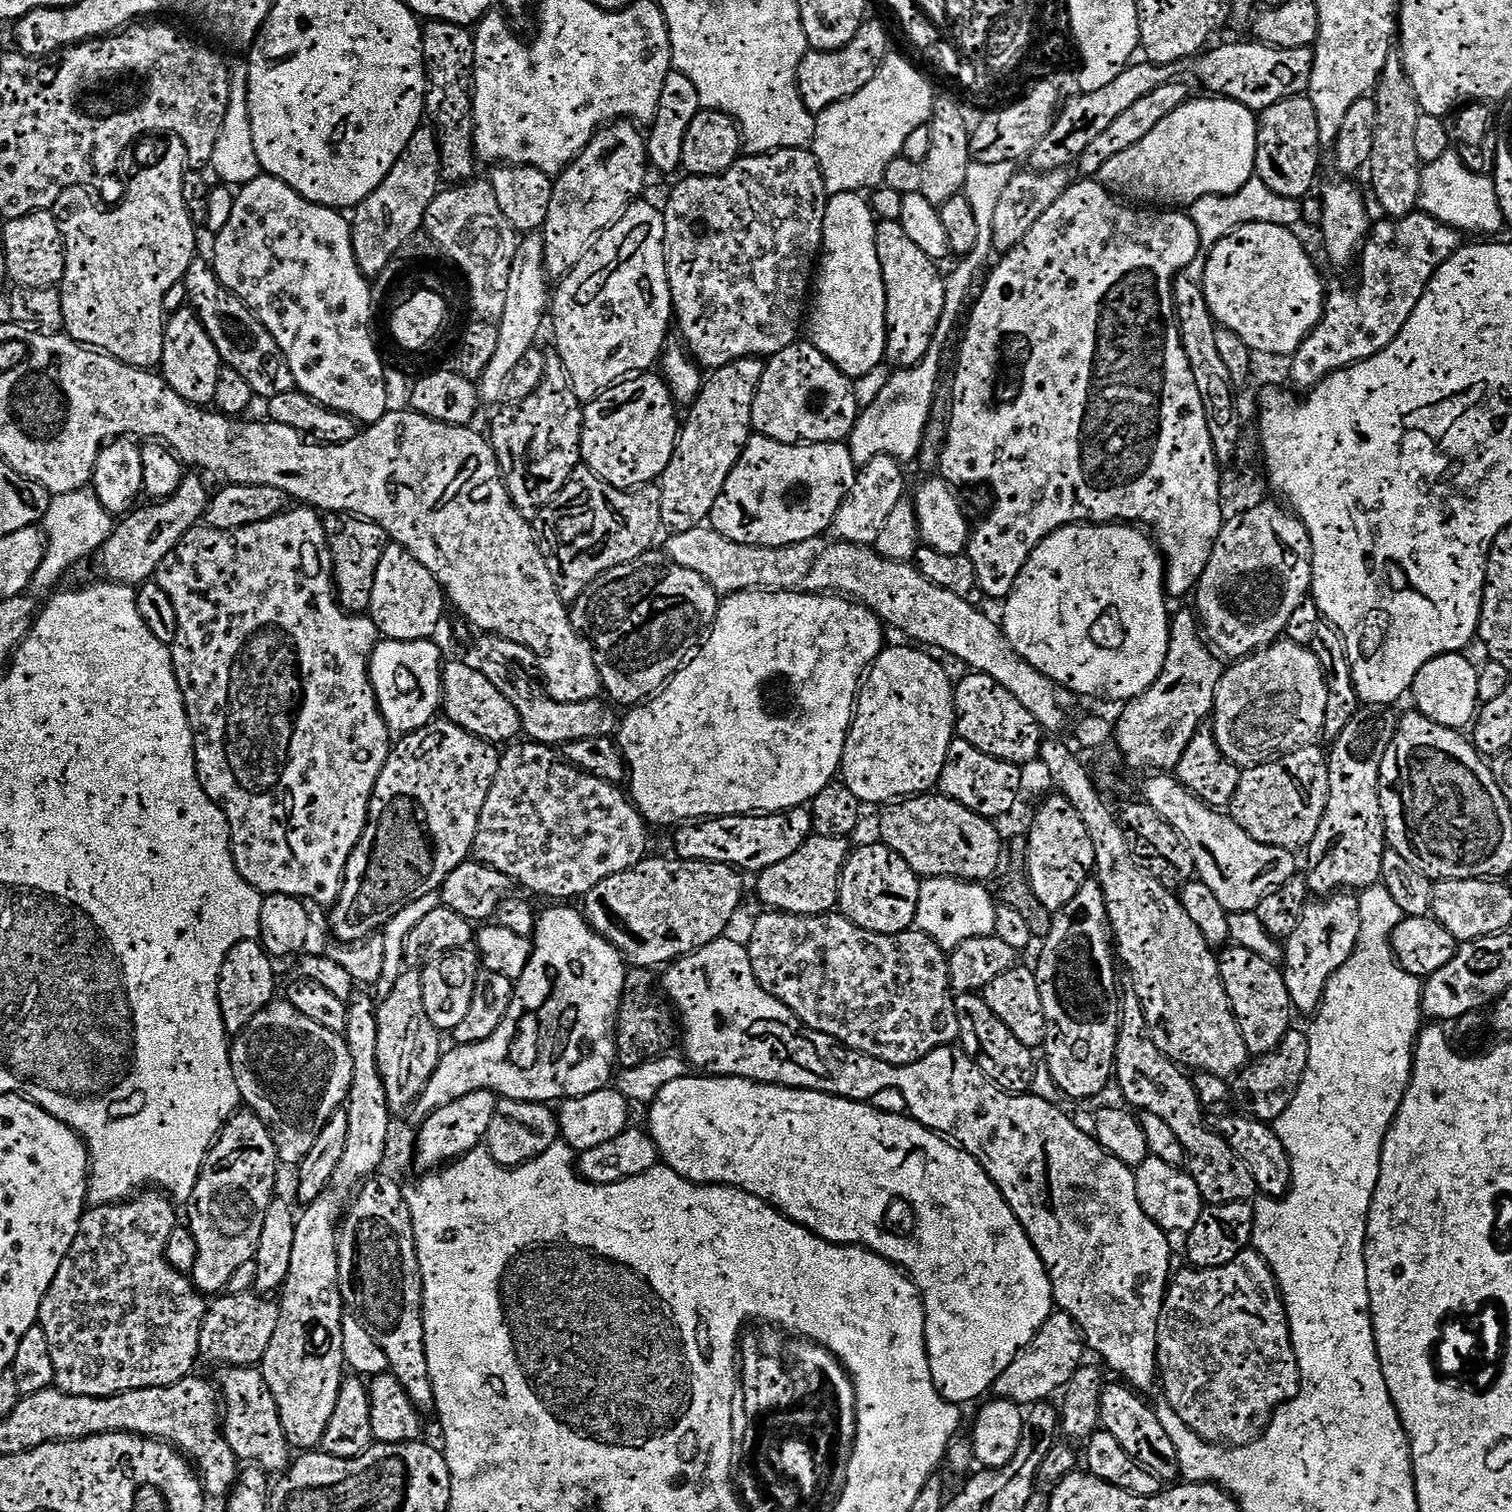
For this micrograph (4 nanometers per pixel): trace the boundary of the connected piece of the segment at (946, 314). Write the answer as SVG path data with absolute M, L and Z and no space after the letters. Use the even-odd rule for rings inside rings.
M973 161L967 168L966 182L964 183L963 195L968 200L972 213L976 219L977 231L976 244L950 274L944 276L944 289L946 290L946 302L942 310L940 325L936 328L935 339L937 341L944 340L952 332L952 327L956 324L956 319L965 311L967 302L969 301L970 288L979 272L984 266L985 268L991 261L990 256L994 254L993 246L993 226L995 217L995 208L998 206L999 199L1002 198L1002 193L1006 186L1009 185L1016 173L1014 162L1010 163L978 163ZM990 258L990 259L989 259ZM964 308L964 309L963 309Z

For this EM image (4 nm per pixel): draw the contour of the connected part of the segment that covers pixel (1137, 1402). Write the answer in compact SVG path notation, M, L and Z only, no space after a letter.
M1107 1383L1101 1394L1101 1427L1110 1434L1114 1434L1122 1450L1126 1450L1126 1454L1134 1457L1143 1468L1154 1473L1160 1481L1179 1481L1181 1475L1178 1466L1178 1450L1174 1450L1174 1442L1170 1442L1170 1434L1166 1434L1155 1409L1150 1404L1148 1406L1135 1389L1125 1383L1119 1383Z

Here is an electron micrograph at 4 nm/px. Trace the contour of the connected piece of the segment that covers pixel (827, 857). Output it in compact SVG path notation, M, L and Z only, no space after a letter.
M813 834L790 858L759 873L756 892L763 907L787 912L789 916L814 916L835 909L840 895L840 871L850 851L848 843L844 838L835 840Z

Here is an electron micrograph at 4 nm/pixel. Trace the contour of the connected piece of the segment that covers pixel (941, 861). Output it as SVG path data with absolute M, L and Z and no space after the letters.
M916 794L903 802L893 802L883 809L880 816L879 839L894 854L898 854L916 871L921 878L947 878L965 882L988 882L997 875L992 864L1002 864L1006 852L1006 844L1000 841L1000 832L993 821L986 816L974 814L974 810L966 810L958 802L954 802L943 794Z

